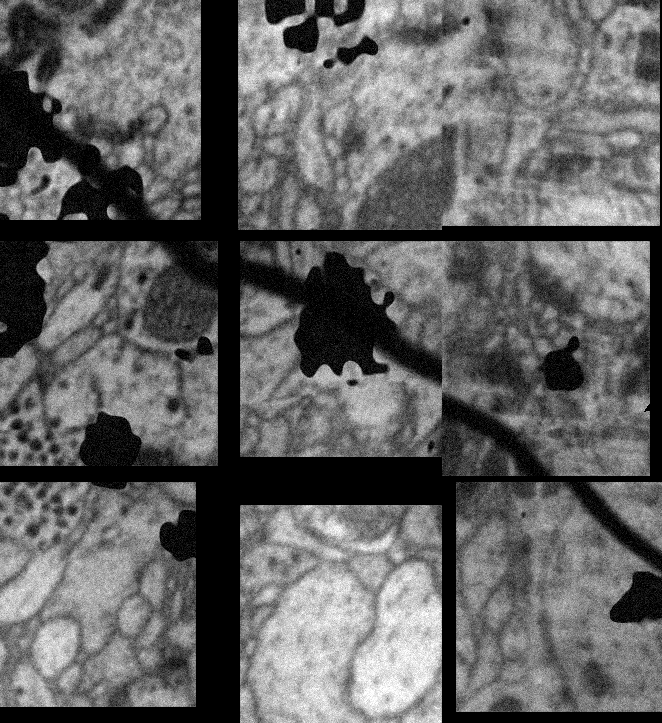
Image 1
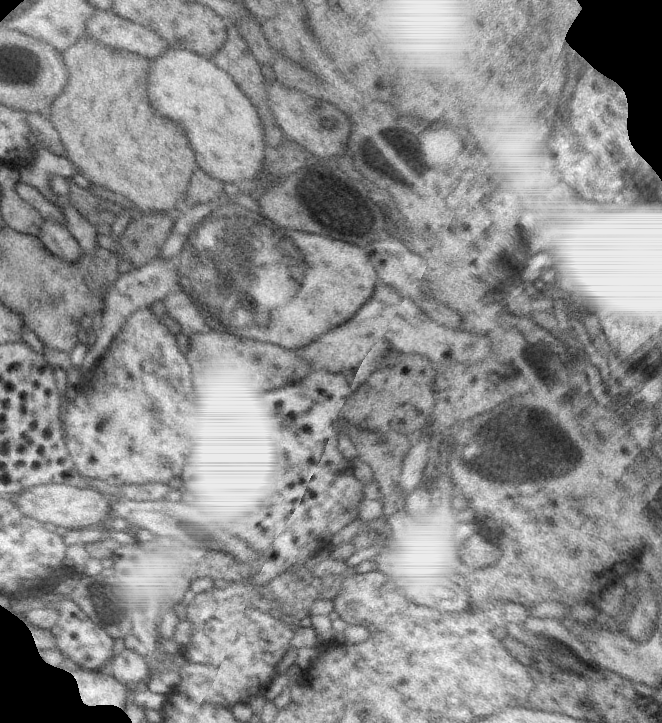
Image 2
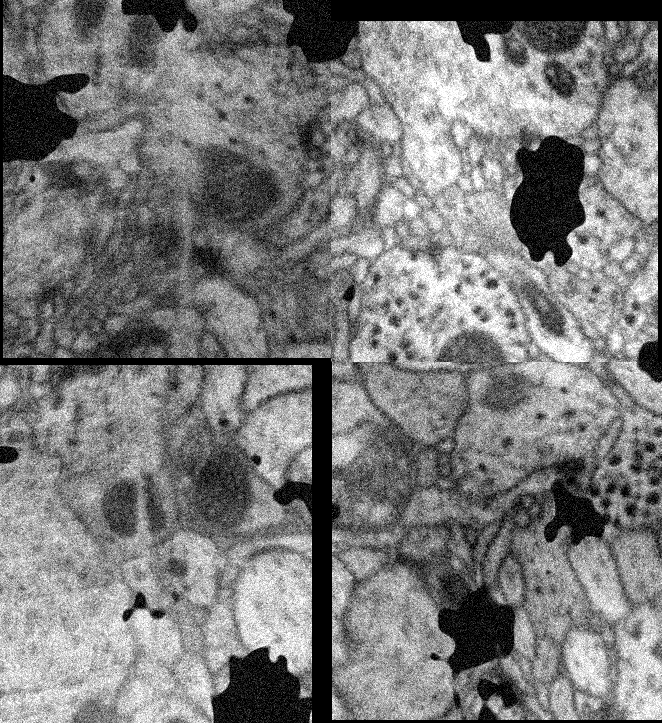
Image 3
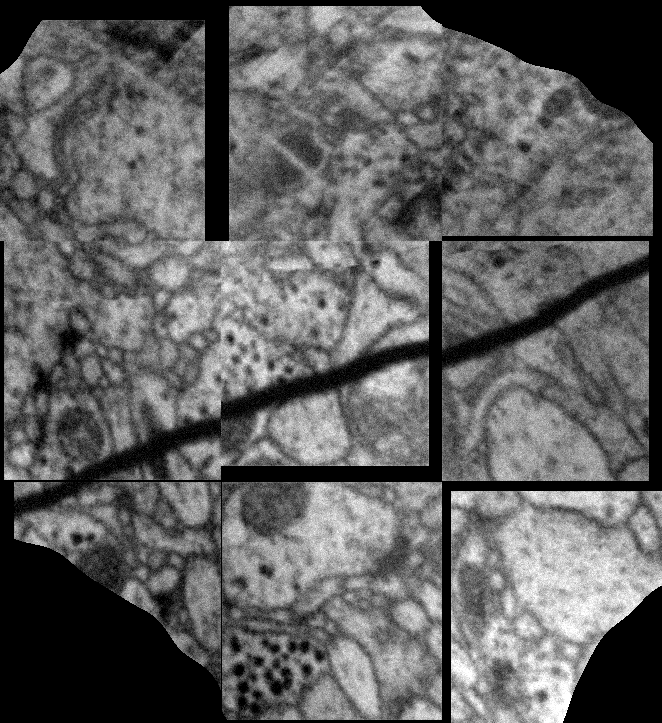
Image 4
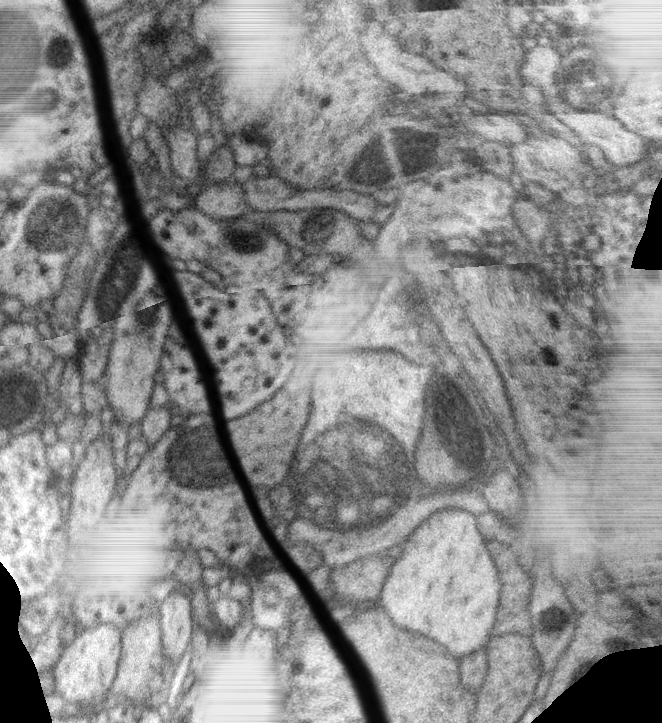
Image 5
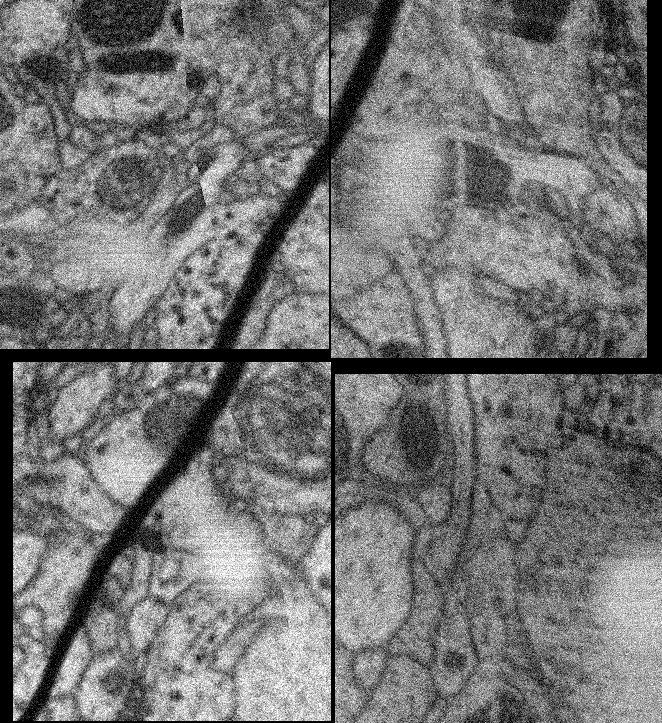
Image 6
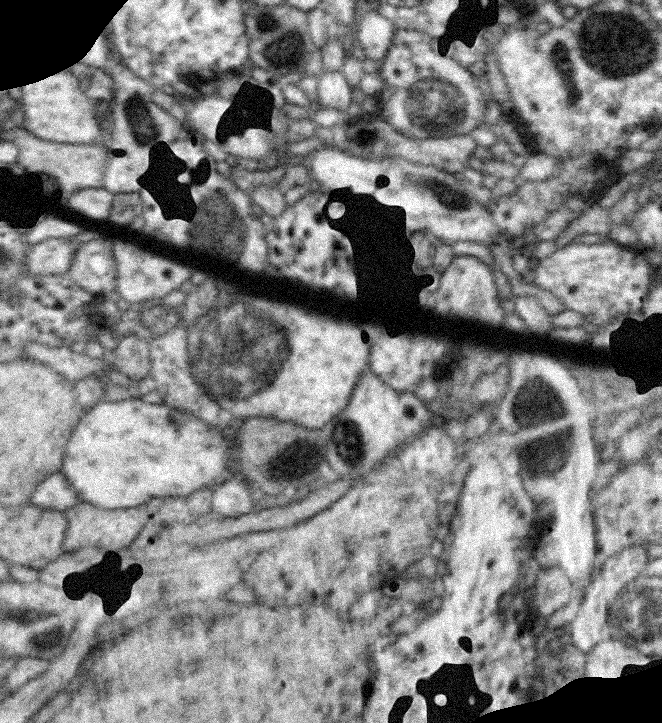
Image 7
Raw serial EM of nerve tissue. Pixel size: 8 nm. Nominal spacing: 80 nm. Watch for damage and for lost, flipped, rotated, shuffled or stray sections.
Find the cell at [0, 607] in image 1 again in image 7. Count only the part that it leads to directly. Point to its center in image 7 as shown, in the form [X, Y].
[93, 205]

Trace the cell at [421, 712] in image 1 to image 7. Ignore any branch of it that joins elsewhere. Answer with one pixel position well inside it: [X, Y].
[25, 535]

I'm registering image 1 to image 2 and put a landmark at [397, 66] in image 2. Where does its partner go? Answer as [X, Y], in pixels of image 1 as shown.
[603, 541]

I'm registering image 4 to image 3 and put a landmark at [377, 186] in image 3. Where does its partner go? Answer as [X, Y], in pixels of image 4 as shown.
[137, 291]

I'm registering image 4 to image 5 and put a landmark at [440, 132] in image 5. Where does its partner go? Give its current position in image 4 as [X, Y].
[309, 112]

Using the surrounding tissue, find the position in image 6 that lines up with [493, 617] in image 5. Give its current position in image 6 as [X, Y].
[397, 634]

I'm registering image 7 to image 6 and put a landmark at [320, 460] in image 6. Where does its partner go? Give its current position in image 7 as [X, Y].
[206, 381]

